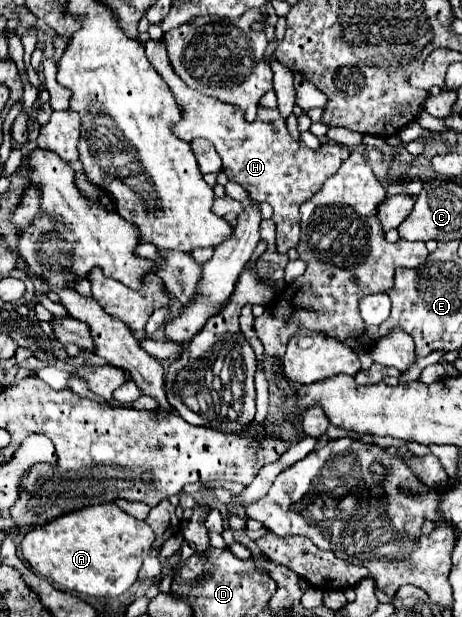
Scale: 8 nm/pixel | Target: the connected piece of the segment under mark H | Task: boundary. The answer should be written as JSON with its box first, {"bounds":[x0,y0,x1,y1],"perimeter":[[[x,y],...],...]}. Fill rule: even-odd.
{"bounds":[145,39,349,253],"perimeter":[[[149,39],[145,43],[145,51],[149,63],[159,71],[179,101],[181,119],[173,125],[173,135],[189,143],[195,137],[211,141],[217,147],[229,181],[239,183],[255,201],[267,201],[273,207],[273,221],[277,223],[277,253],[287,253],[291,247],[297,247],[299,205],[317,193],[327,177],[337,173],[341,163],[349,157],[349,149],[337,143],[325,143],[319,151],[311,151],[303,141],[297,141],[289,135],[279,109],[267,109],[259,105],[255,121],[249,123],[239,107],[217,101],[203,93],[195,93],[195,89],[187,87],[185,81],[173,71],[163,39]]]}

